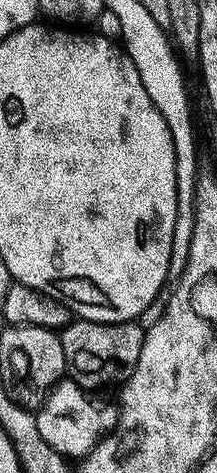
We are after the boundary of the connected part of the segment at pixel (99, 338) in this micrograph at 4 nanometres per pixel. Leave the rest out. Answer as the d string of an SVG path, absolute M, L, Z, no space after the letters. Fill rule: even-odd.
M75 321L66 331L62 332L61 338L67 354L67 366L73 372L74 382L84 389L107 387L110 383L117 382L119 378L122 380L124 376L134 371L135 366L141 361L141 353L147 344L147 332L138 322L88 323Z

